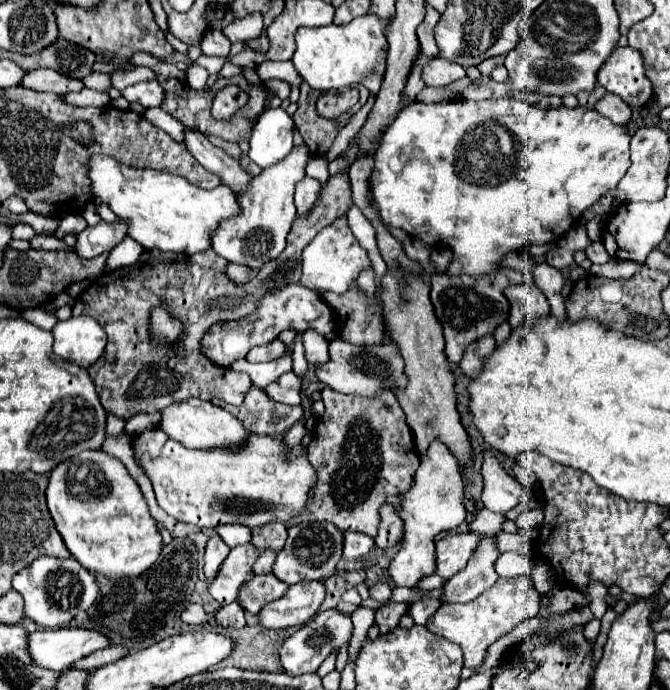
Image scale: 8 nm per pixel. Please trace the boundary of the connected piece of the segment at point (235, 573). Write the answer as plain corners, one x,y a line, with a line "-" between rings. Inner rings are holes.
251,544
231,548
227,560
223,562
217,578
209,586
209,594
223,606
237,600
237,592
241,584
247,580
251,566
257,560
257,552

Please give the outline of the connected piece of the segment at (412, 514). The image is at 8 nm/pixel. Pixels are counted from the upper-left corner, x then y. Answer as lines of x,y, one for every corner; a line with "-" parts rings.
433,440
427,448
427,452
419,454
421,464
415,472
413,486
403,494
405,502
399,512
399,516
405,522
405,536
403,536
403,548
397,552
397,556
389,564
389,576
393,578
395,586
405,588
417,588
417,582
425,576
435,574
435,542
433,536
439,530
449,530
453,526
451,518
465,518
465,506
463,506
463,476
461,466
453,452
439,440

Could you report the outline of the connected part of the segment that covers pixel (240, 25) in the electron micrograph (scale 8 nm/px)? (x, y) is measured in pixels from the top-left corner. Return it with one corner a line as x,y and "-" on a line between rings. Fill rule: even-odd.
251,14
243,20
235,20
233,24
229,24
223,34
231,40
231,44
235,42
247,42
251,38
257,38
263,30
263,18
261,14

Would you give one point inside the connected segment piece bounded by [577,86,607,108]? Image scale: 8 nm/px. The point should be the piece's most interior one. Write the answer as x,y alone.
588,100

